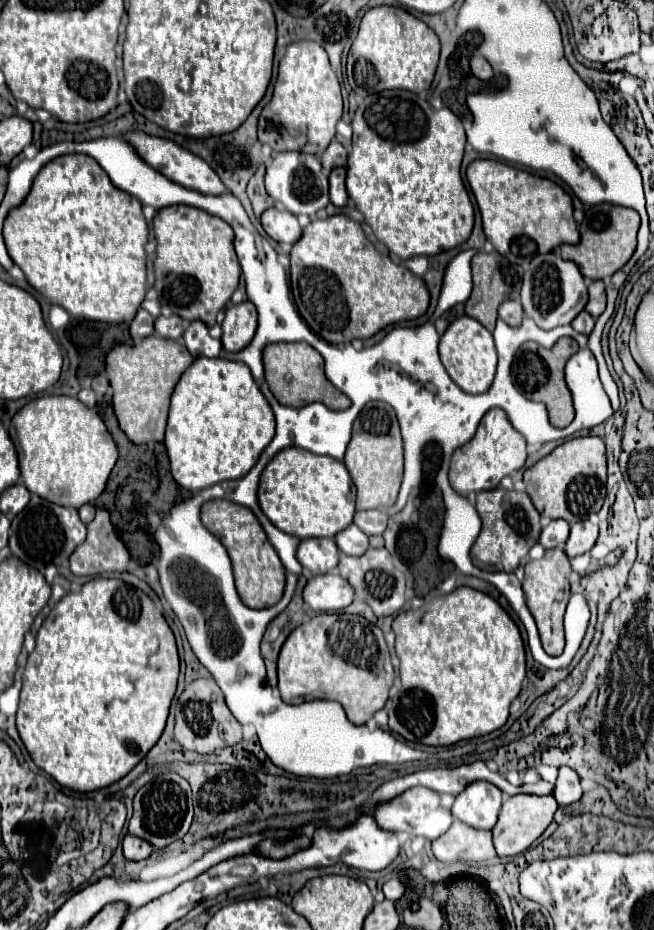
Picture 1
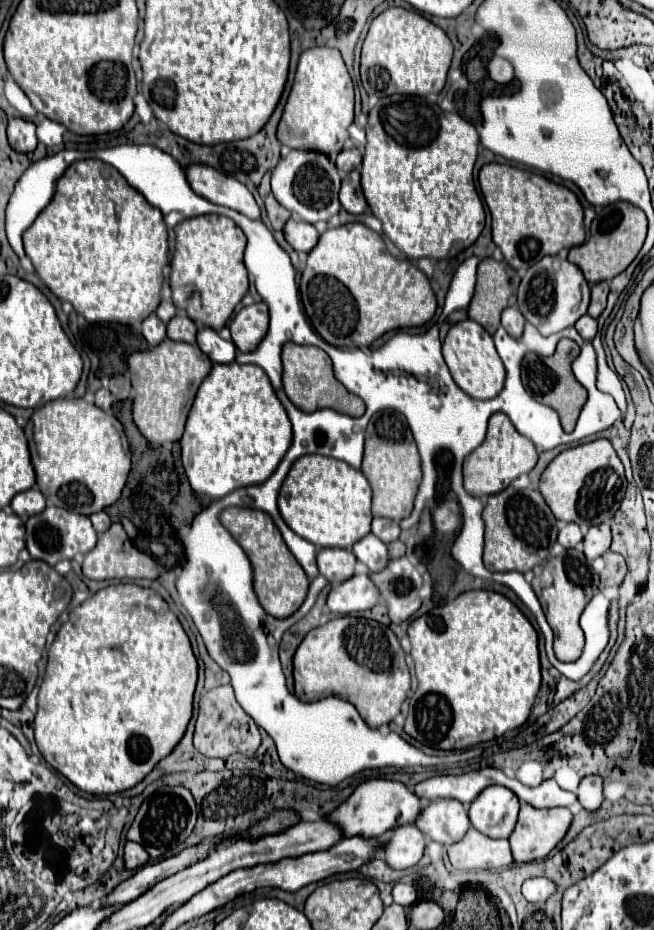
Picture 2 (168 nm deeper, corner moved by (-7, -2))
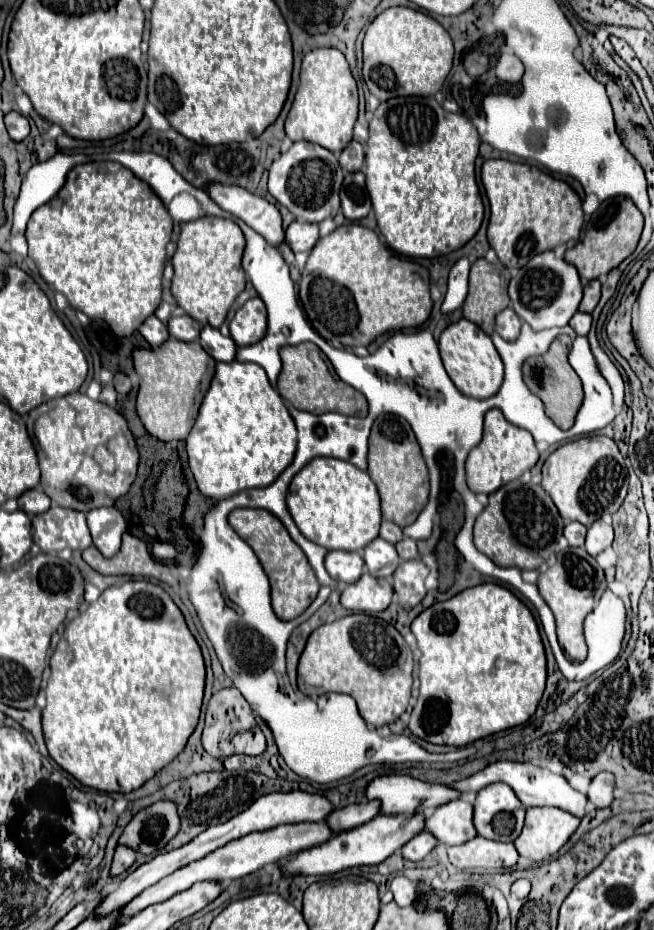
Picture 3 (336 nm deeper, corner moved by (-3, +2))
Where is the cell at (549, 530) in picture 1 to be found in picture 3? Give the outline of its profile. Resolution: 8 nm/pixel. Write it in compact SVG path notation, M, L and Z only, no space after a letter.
M569 522L567 526L565 526L565 538L569 540L569 544L571 546L583 546L583 542L585 542L585 532L587 532L587 528L583 526L583 524L579 524L579 522Z

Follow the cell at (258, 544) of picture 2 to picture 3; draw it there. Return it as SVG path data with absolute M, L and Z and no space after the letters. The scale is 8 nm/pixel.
M235 508L229 514L229 524L231 528L253 548L255 556L259 558L269 584L271 584L271 606L273 612L281 620L291 620L297 618L317 596L319 592L319 582L315 578L315 572L311 570L305 554L301 548L291 540L289 532L285 526L277 520L267 510L257 510L257 508Z

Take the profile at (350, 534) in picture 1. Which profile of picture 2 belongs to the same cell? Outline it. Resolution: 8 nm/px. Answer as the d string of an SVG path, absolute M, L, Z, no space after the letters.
M367 534L363 540L359 540L353 546L353 554L359 562L363 562L371 572L385 570L385 564L389 562L389 550L387 544L383 544L377 536Z

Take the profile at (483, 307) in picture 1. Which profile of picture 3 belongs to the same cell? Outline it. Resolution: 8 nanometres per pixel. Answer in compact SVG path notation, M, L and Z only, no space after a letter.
M485 258L475 260L471 266L469 296L463 304L463 316L491 334L495 316L505 306L509 306L509 296L505 288L501 288L501 276L495 272L495 266Z

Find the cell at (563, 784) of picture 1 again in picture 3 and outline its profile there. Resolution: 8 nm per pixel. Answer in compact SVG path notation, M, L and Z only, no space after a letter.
M599 772L587 790L587 800L595 806L595 808L607 808L613 800L613 786L615 786L615 778L609 772Z

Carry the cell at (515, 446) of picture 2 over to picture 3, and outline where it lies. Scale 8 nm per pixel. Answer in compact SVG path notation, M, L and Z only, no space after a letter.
M493 408L485 414L485 430L483 430L483 440L469 452L465 470L467 470L467 486L477 494L485 492L491 494L501 484L507 484L509 480L519 478L525 470L533 468L539 458L539 452L535 448L533 436L527 430L521 430L513 426L511 422L505 420L503 412Z

